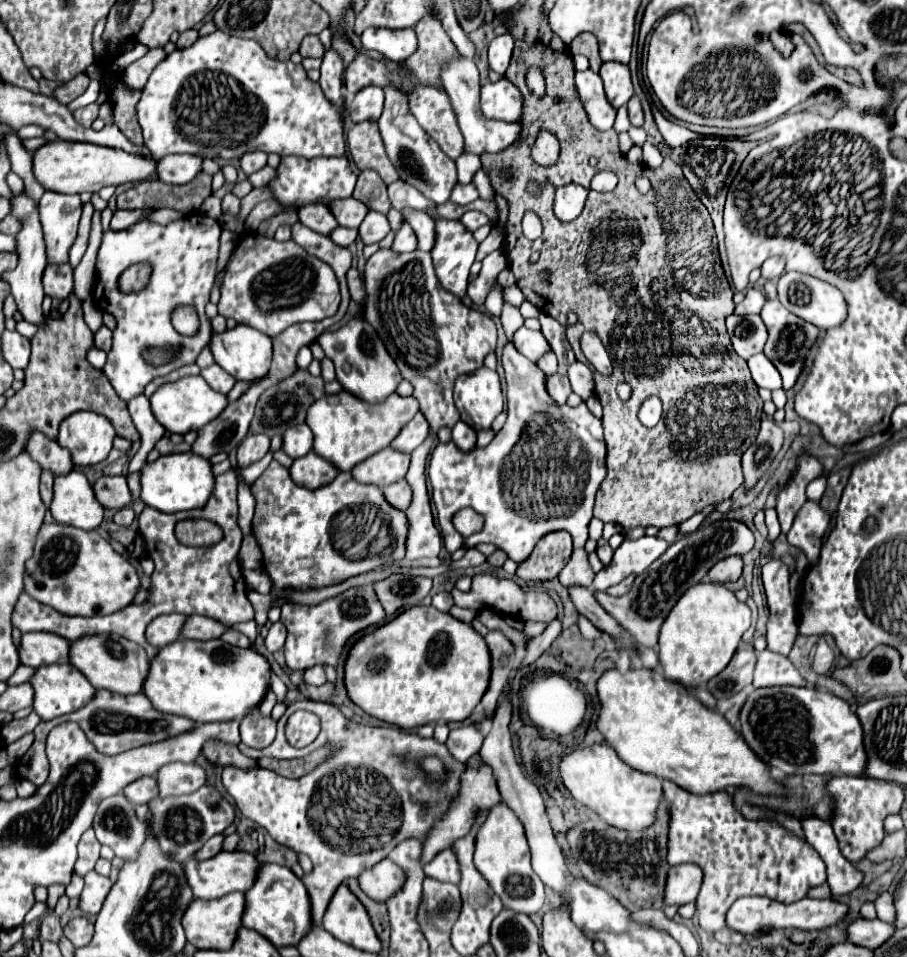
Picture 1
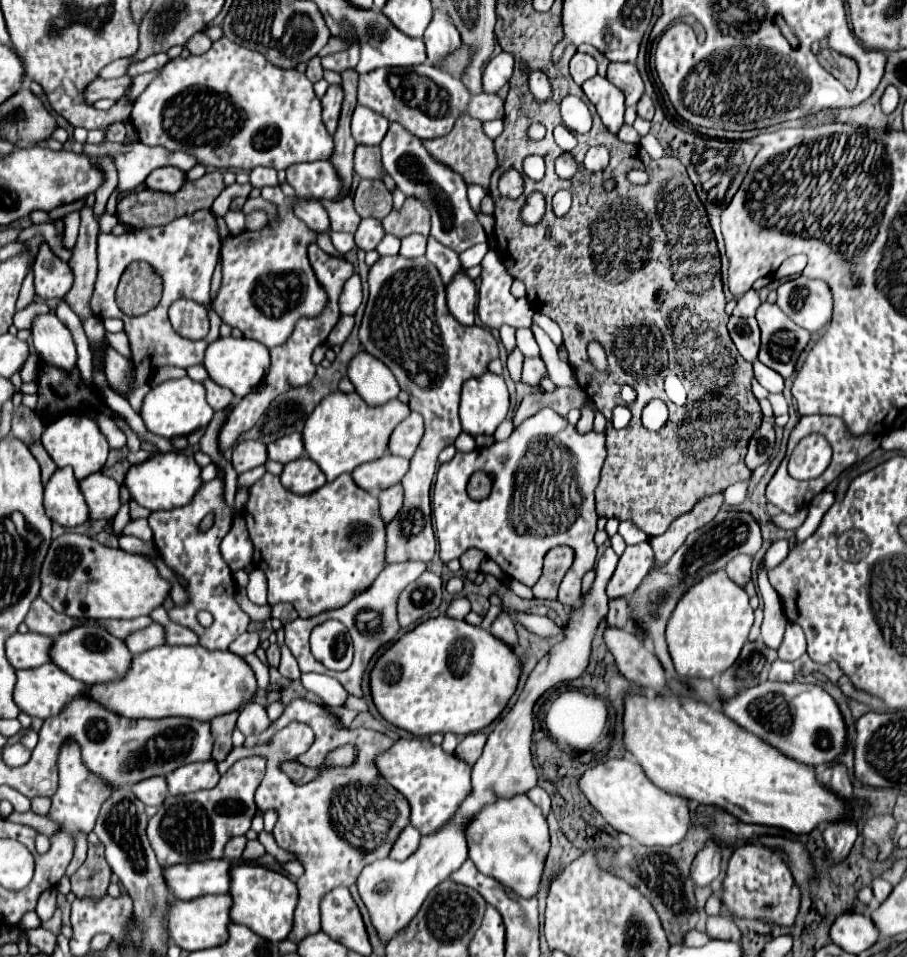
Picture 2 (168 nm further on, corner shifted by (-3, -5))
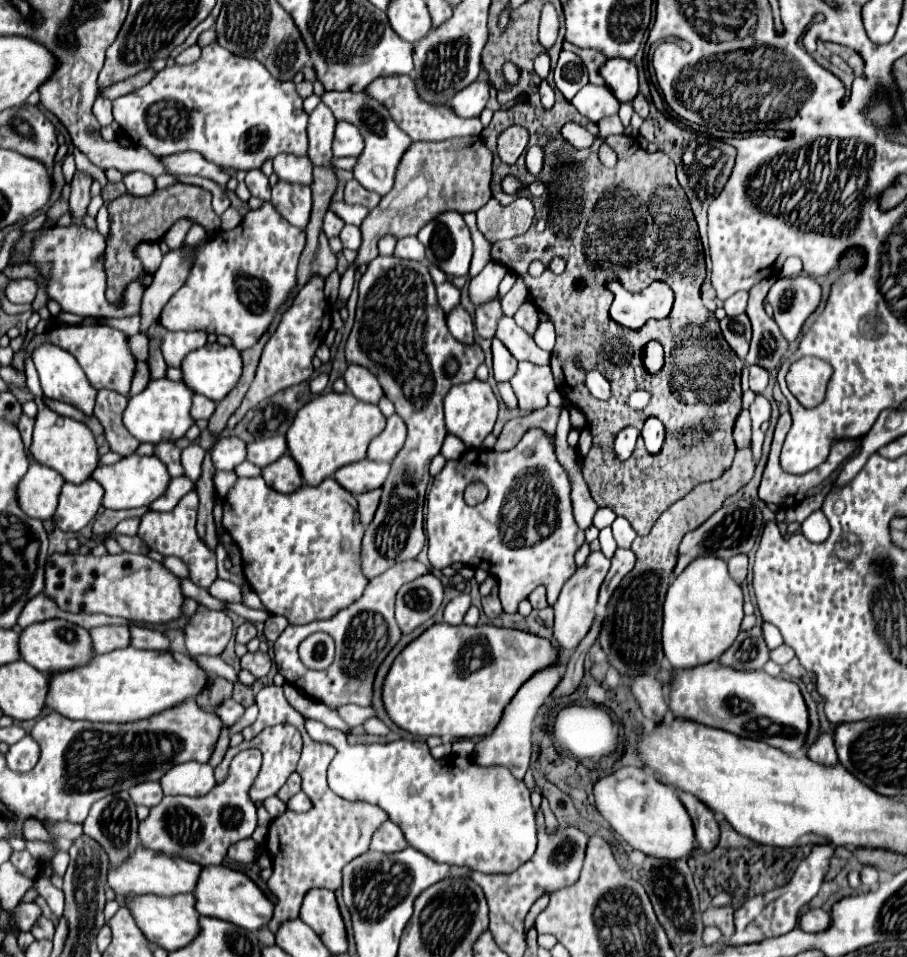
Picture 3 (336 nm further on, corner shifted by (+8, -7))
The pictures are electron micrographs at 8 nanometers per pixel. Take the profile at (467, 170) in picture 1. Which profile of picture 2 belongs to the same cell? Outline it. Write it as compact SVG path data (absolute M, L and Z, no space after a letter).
M467 186L467 196L469 196L469 202L471 202L471 208L475 212L479 212L479 204L481 204L481 198L485 196L487 192L483 190L483 186Z

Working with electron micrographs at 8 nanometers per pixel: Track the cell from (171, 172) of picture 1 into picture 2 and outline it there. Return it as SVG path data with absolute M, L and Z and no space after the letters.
M165 166L165 168L153 170L153 172L147 176L145 184L147 184L147 188L151 188L151 190L161 190L161 192L171 192L171 194L175 194L175 192L181 190L181 186L185 184L185 180L187 180L187 174L185 174L183 170L173 168L173 166L169 166L169 168Z

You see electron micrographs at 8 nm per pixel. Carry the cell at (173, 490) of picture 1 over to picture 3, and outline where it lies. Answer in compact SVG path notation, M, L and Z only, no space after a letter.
M140 454L126 456L126 458L118 460L116 464L110 464L110 466L98 466L92 472L92 478L98 484L102 484L102 488L104 488L102 506L110 508L110 510L150 506L156 498L160 498L164 494L164 490L166 490L166 486L170 482L170 474L168 474L164 462L160 462L160 458L140 456Z

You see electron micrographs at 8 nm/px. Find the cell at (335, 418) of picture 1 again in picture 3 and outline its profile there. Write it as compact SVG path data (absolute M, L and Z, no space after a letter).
M326 392L312 398L296 414L292 428L286 432L288 454L296 460L304 484L316 486L338 468L364 460L370 440L384 430L384 424L386 418L376 404L360 402L350 392Z

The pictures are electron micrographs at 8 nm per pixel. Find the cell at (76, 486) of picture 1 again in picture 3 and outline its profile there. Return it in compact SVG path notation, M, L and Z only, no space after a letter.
M32 462L16 488L16 498L22 512L30 518L52 518L64 480L58 472L38 462Z

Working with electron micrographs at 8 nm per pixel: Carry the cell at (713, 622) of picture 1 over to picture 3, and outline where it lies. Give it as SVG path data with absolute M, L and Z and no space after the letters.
M702 556L672 582L664 601L662 646L674 670L694 668L718 660L736 640L744 618L744 596L740 584L728 574L726 560Z

